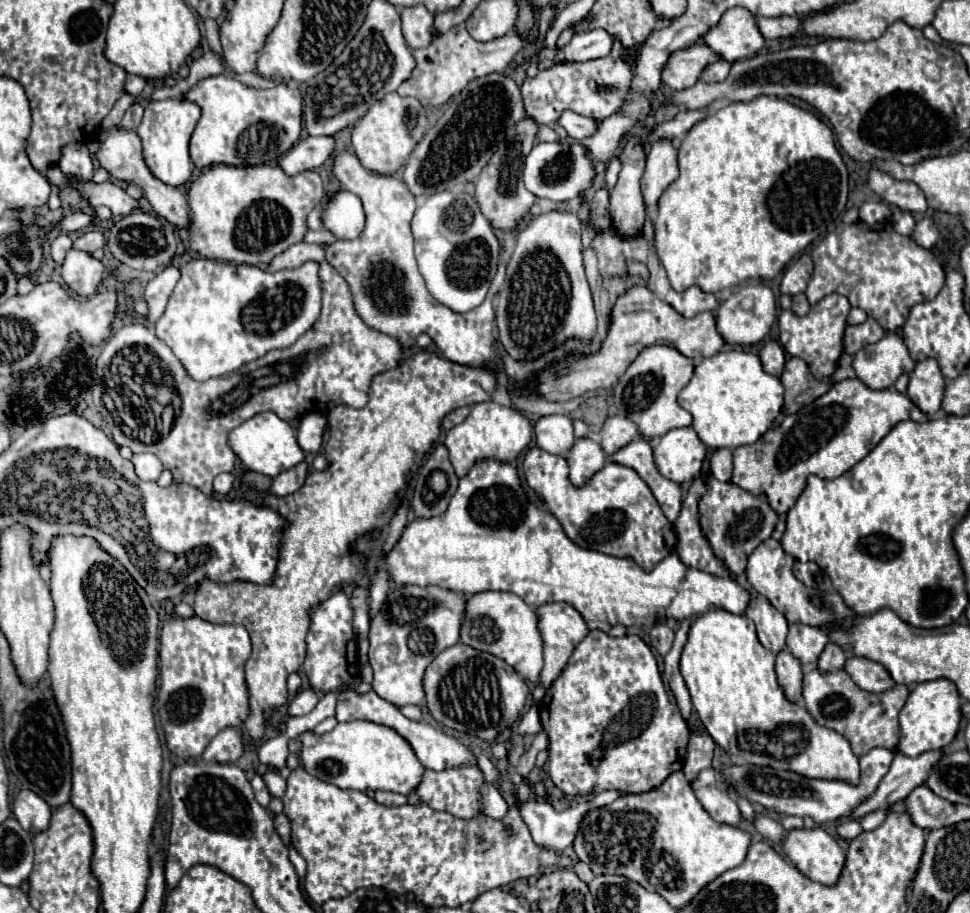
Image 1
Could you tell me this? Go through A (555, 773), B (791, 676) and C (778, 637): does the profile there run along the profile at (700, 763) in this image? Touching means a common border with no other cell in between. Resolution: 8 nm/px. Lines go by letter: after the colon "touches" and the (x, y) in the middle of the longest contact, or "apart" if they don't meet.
A: touches (686, 745)
B: apart
C: apart

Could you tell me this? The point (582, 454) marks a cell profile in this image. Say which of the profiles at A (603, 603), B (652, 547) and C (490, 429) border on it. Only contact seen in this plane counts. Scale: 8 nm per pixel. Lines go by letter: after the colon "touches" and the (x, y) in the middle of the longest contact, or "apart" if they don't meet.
A: apart
B: touches (586, 481)
C: apart

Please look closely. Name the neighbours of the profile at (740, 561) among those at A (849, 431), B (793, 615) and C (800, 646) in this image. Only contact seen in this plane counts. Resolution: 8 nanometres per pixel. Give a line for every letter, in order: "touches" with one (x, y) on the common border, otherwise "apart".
A: touches (757, 495)
B: touches (751, 552)
C: apart

